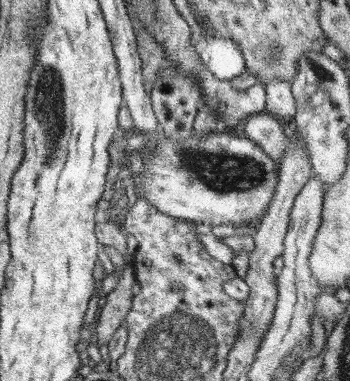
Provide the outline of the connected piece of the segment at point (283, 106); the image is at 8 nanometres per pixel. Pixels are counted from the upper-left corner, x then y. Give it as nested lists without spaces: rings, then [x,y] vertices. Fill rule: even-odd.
[[[270,81],[264,87],[265,105],[263,113],[278,117],[282,121],[294,121],[294,99],[291,85],[287,81]]]

